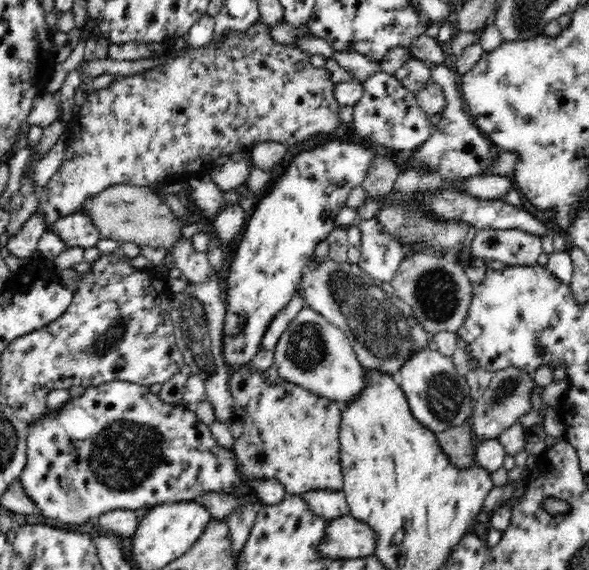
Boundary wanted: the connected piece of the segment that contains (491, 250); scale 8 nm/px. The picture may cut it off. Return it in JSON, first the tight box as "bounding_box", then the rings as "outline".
{"bounding_box":[470,229,545,266],"outline":[[[480,229],[470,243],[475,259],[502,261],[507,266],[532,266],[545,259],[538,235],[520,229]]]}

